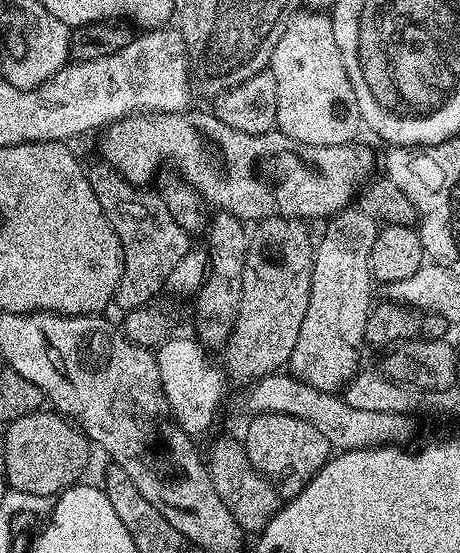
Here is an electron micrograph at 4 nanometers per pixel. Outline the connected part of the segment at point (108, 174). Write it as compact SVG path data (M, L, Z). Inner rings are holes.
M105 161L97 162L92 165L89 164L88 167L90 184L96 193L96 201L100 201L100 205L104 209L104 213L122 246L122 276L120 277L120 285L114 294L114 303L117 306L122 306L121 310L123 312L128 312L137 307L153 304L157 300L154 298L161 291L164 291L172 269L176 269L176 265L180 265L184 253L192 250L192 239L191 236L184 233L184 229L180 229L180 225L176 225L172 213L168 213L168 205L164 205L164 201L158 195L157 190L129 183L109 163Z

